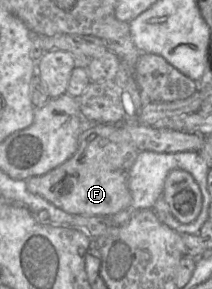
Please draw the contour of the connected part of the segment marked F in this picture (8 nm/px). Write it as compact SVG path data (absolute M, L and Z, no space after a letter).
M87 124L82 129L75 153L63 164L41 176L26 180L27 190L72 215L109 216L131 204L129 170L138 150L123 137L120 124Z

